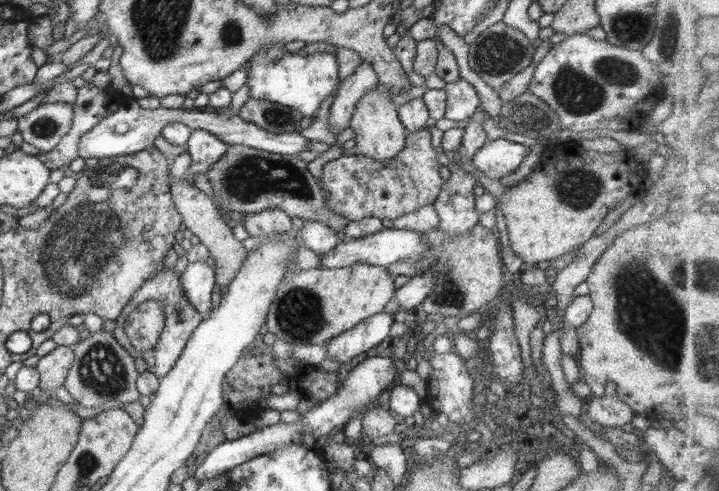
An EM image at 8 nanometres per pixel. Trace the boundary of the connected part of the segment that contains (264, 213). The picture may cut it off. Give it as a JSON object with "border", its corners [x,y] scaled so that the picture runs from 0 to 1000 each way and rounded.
{"border":[[[389,422],[371,424],[346,438],[341,436],[335,456],[350,483],[367,483],[376,475],[398,475],[409,460],[406,442],[392,430]]]}

